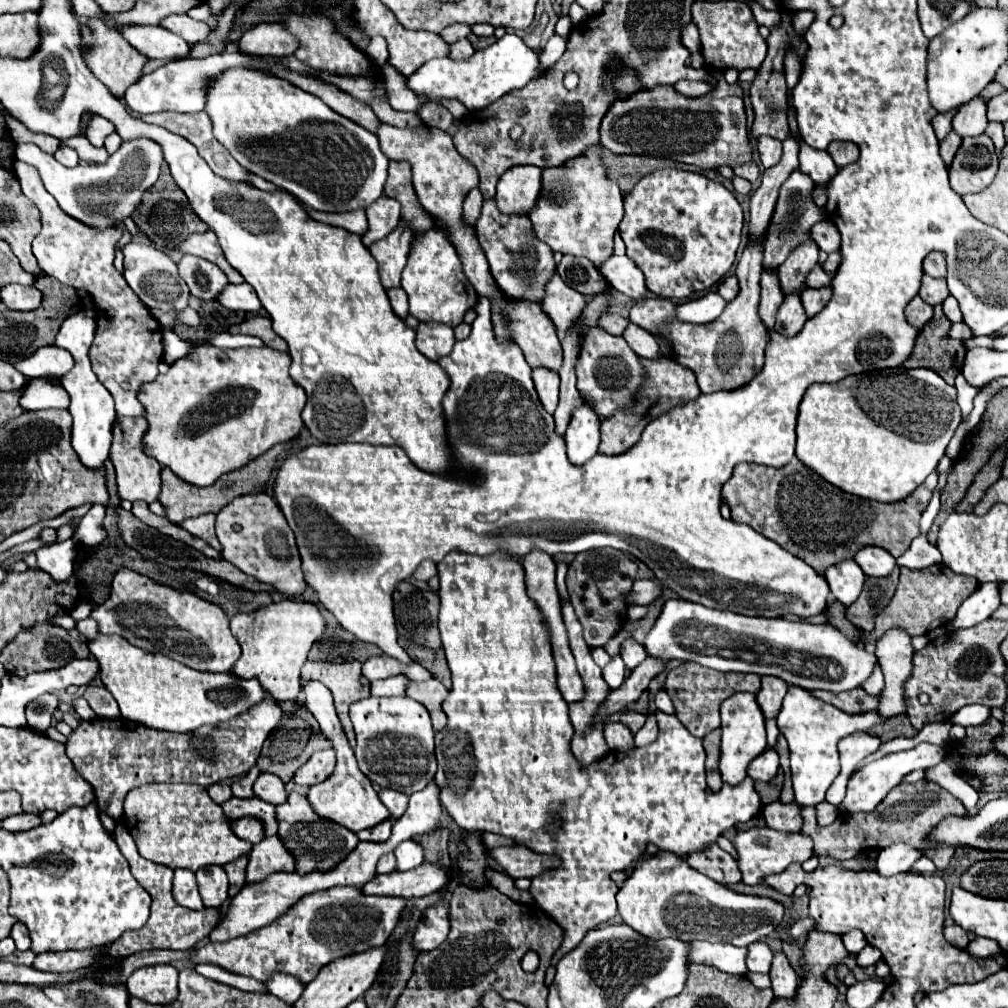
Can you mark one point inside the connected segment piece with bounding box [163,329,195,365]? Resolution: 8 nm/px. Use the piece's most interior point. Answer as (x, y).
(175, 348)

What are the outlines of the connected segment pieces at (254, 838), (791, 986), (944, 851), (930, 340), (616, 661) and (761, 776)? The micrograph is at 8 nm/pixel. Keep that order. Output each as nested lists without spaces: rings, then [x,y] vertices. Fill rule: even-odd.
[[[241,817],[231,823],[231,829],[237,837],[251,843],[259,843],[265,837],[265,827],[261,825],[261,821],[257,821],[257,817]]]
[[[783,951],[775,953],[773,967],[771,967],[771,983],[773,983],[773,993],[775,997],[785,997],[791,999],[797,991],[797,973],[791,967],[789,959],[785,957]]]
[[[939,845],[939,847],[929,849],[925,855],[927,855],[927,857],[929,857],[933,863],[935,863],[935,867],[937,867],[939,871],[945,871],[945,869],[949,867],[949,861],[951,861],[953,853],[955,853],[955,849],[953,849],[953,847]]]
[[[935,305],[933,319],[921,329],[913,355],[903,363],[903,367],[927,367],[939,373],[947,383],[955,381],[965,359],[965,347],[961,341],[947,337],[951,323],[945,319],[941,305]]]
[[[613,657],[607,667],[603,669],[603,679],[609,685],[609,689],[617,689],[625,681],[625,665],[621,657]]]
[[[767,749],[765,753],[761,753],[749,765],[749,777],[753,781],[769,783],[777,775],[777,771],[779,771],[779,755],[773,749]]]

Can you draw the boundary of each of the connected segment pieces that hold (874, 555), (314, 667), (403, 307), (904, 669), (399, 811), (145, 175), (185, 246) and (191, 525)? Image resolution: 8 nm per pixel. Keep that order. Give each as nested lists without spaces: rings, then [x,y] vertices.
[[[865,547],[855,555],[855,563],[867,577],[887,577],[895,567],[895,557],[881,547]]]
[[[307,661],[301,669],[301,681],[303,687],[309,681],[323,683],[335,699],[337,717],[341,721],[341,727],[349,739],[349,745],[355,745],[355,733],[349,721],[349,705],[369,697],[369,681],[361,675],[361,663],[349,661],[349,663],[321,663],[321,661]]]
[[[401,287],[397,289],[387,289],[387,295],[389,295],[389,301],[391,301],[391,307],[393,311],[405,319],[407,313],[409,313],[409,303],[407,303],[407,297],[405,297],[405,291]]]
[[[889,629],[881,639],[875,639],[875,655],[879,659],[879,667],[885,675],[885,687],[879,693],[879,707],[877,713],[881,717],[895,717],[905,713],[905,681],[913,673],[913,645],[911,635],[905,633],[905,629]]]
[[[381,789],[377,795],[383,801],[383,805],[391,811],[393,819],[399,819],[405,813],[407,803],[409,803],[409,797],[405,793],[397,793],[393,789]]]
[[[135,139],[123,143],[121,149],[113,153],[103,165],[79,163],[77,167],[69,169],[57,163],[53,155],[43,153],[37,145],[19,143],[15,149],[15,159],[33,165],[39,171],[45,189],[57,199],[59,207],[69,217],[75,217],[89,227],[107,229],[113,227],[117,221],[129,219],[129,213],[125,213],[125,209],[129,209],[129,201],[141,199],[147,185],[153,185],[157,181],[159,167],[163,163],[163,151],[151,139]]]
[[[201,233],[201,235],[191,235],[191,237],[187,237],[187,239],[181,243],[181,253],[191,253],[191,255],[203,257],[203,259],[207,259],[207,261],[219,265],[219,267],[223,269],[223,273],[227,275],[229,283],[235,283],[235,285],[237,285],[237,283],[243,283],[243,277],[239,275],[239,271],[235,271],[235,269],[227,263],[227,259],[225,259],[225,255],[223,255],[219,243],[217,243],[217,235],[215,235],[215,233]]]
[[[207,513],[207,515],[199,515],[199,517],[193,517],[193,519],[187,519],[185,523],[181,523],[181,527],[189,533],[193,533],[195,537],[207,541],[213,549],[221,551],[221,545],[215,537],[215,515],[213,513]]]

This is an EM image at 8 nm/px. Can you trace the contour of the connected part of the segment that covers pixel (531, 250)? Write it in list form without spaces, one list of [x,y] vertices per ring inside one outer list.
[[[489,199],[483,201],[483,211],[475,225],[475,233],[489,261],[493,281],[501,289],[503,297],[509,301],[541,303],[541,297],[545,297],[545,285],[549,283],[549,277],[553,277],[557,263],[553,259],[553,251],[549,249],[549,245],[535,237],[529,217],[523,213],[501,213],[497,209],[495,199]]]

